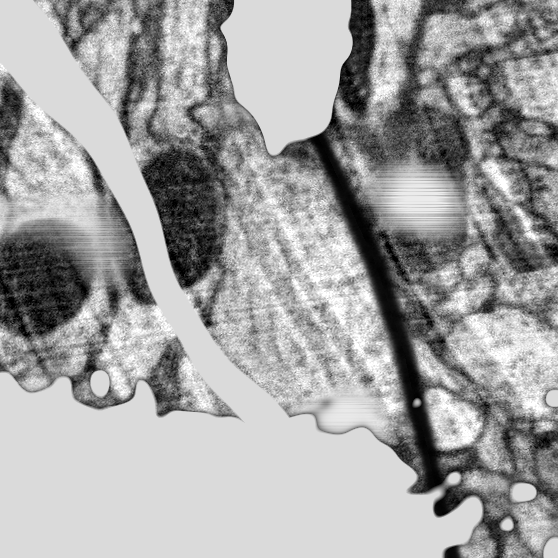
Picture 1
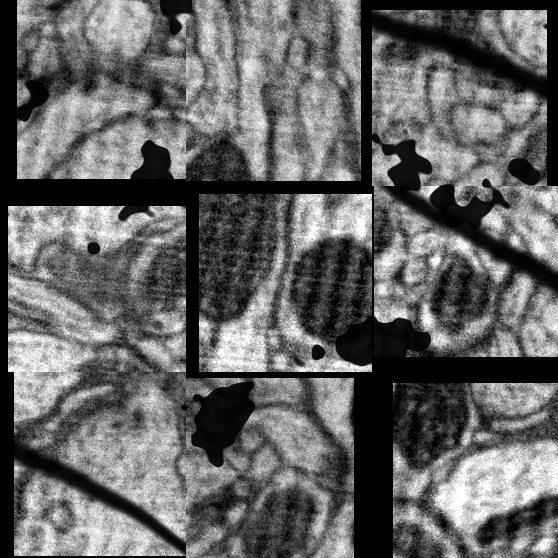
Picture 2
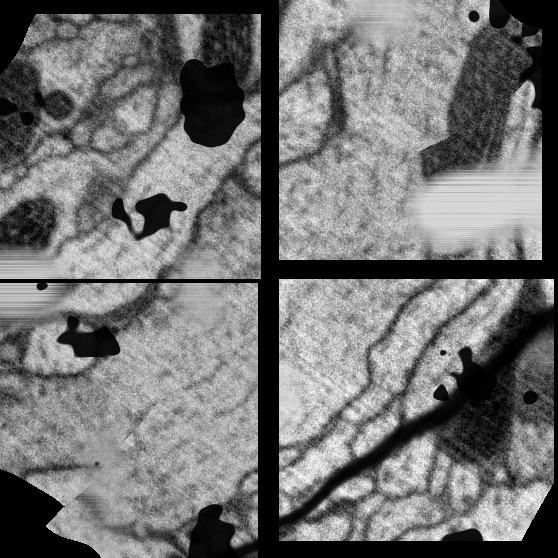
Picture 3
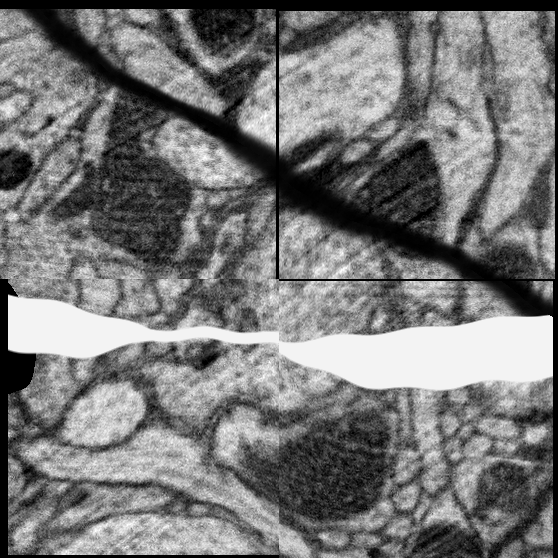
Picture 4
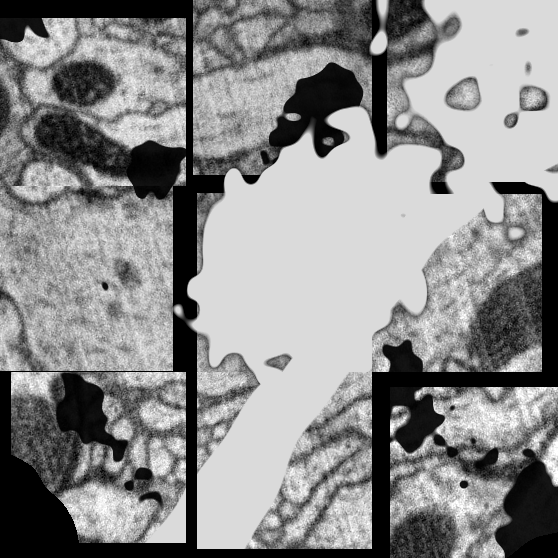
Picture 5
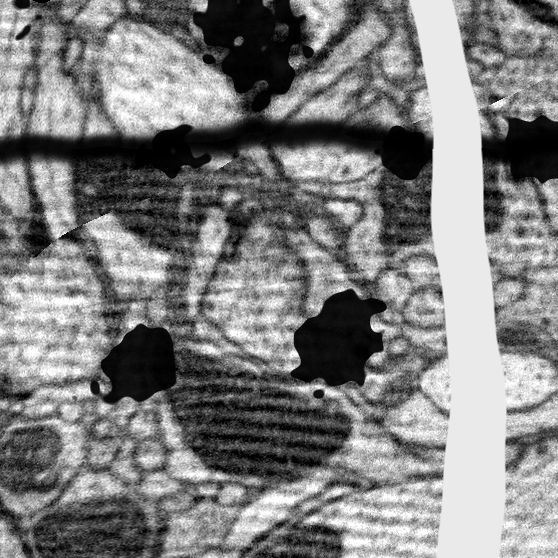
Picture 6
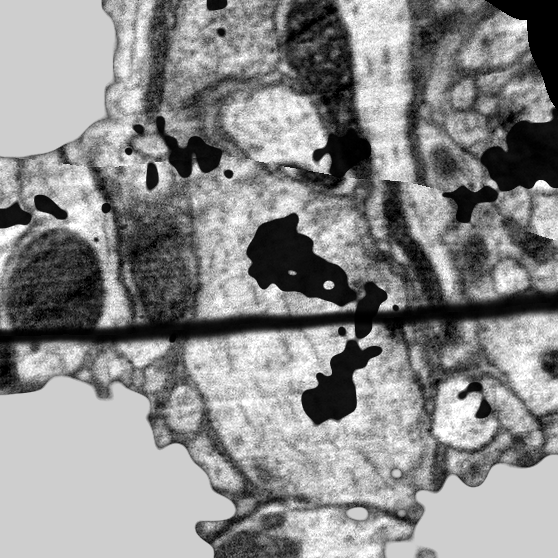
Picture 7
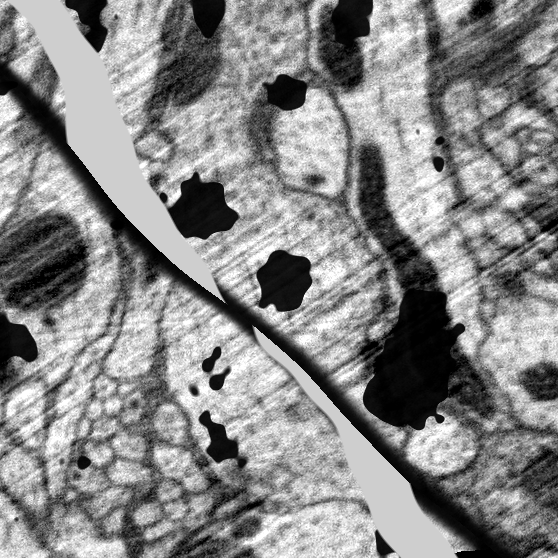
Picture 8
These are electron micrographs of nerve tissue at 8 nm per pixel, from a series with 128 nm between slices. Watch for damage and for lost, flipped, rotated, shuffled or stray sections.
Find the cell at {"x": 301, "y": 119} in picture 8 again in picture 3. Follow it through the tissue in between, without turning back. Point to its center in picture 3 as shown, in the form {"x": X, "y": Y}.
{"x": 294, "y": 122}

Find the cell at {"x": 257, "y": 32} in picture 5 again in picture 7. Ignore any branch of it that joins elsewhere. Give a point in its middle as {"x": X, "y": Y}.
{"x": 509, "y": 278}

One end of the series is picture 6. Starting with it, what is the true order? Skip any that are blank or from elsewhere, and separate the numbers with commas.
6, 4, 2, 1, 7, 8, 5, 3

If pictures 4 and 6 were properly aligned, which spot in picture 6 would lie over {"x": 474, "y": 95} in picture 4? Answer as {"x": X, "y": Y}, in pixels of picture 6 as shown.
{"x": 38, "y": 128}

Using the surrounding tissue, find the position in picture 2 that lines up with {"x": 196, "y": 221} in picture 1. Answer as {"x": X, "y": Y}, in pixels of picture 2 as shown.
{"x": 213, "y": 253}

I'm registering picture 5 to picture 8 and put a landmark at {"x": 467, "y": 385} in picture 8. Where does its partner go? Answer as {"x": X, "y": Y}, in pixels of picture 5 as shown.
{"x": 96, "y": 147}

